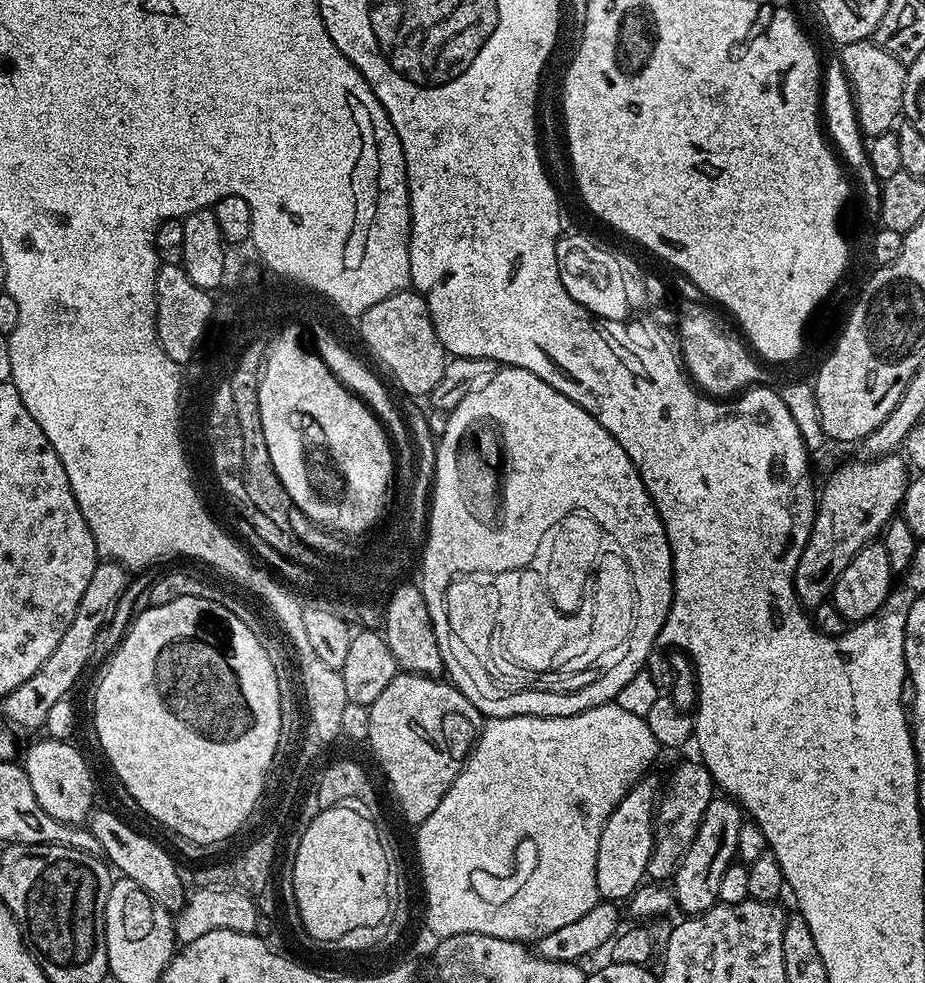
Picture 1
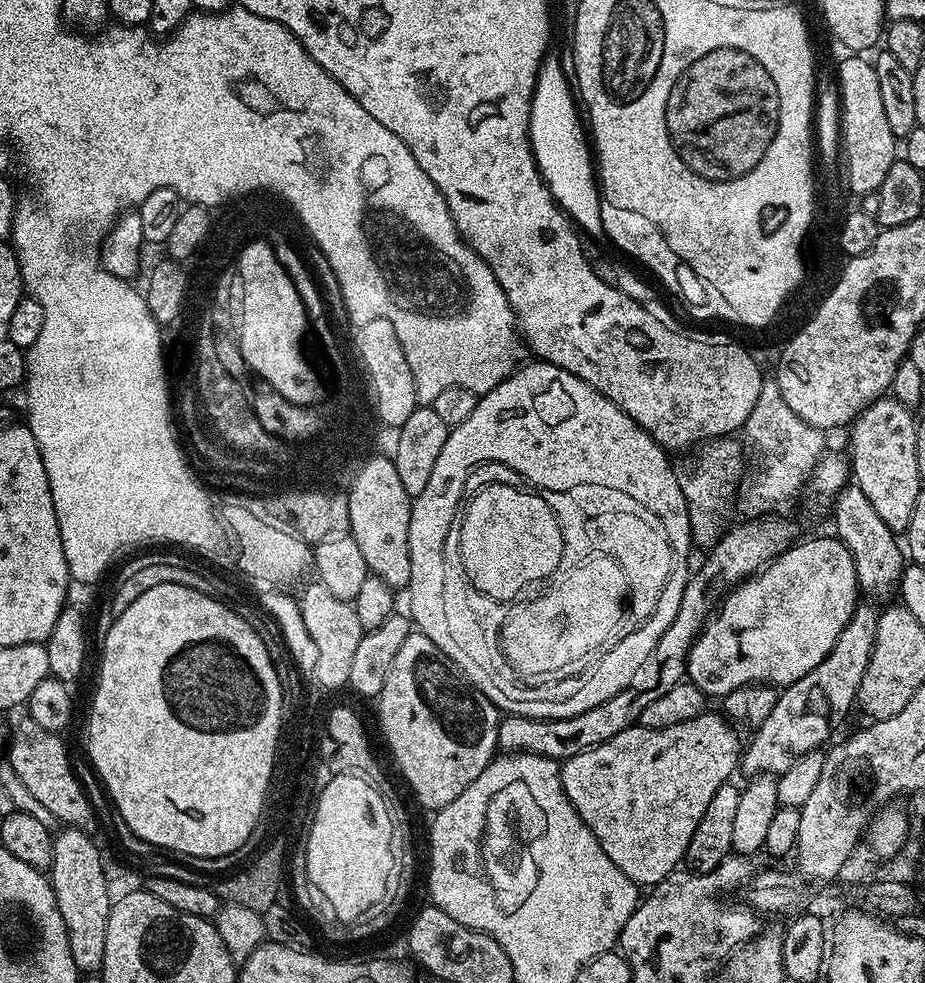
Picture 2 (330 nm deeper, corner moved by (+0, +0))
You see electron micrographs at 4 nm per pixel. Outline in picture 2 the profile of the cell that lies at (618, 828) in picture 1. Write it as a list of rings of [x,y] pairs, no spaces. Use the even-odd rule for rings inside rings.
[[[706,710],[698,718],[690,718],[690,722],[678,726],[666,726],[665,728],[633,726],[622,730],[622,734],[614,734],[614,738],[610,738],[598,746],[574,754],[569,760],[560,764],[560,777],[566,798],[570,798],[574,810],[578,810],[582,822],[586,822],[586,826],[590,826],[594,838],[598,838],[598,846],[602,846],[602,850],[606,850],[606,858],[610,858],[610,862],[614,862],[614,866],[618,866],[618,870],[622,870],[622,874],[626,874],[626,878],[630,878],[637,886],[651,886],[662,882],[662,878],[666,878],[671,872],[677,871],[681,867],[686,854],[686,846],[690,846],[690,838],[694,838],[694,830],[698,830],[698,822],[702,822],[702,814],[706,814],[706,806],[710,806],[710,798],[714,798],[718,786],[729,783],[733,779],[732,771],[735,768],[737,771],[738,765],[741,763],[742,740],[740,744],[739,738],[736,737],[737,729],[719,711],[716,712]]]

